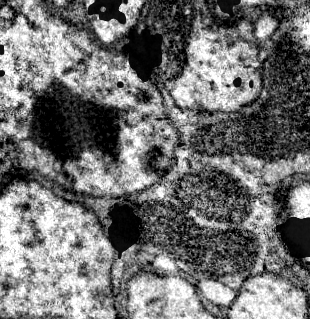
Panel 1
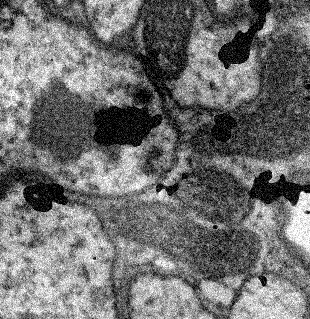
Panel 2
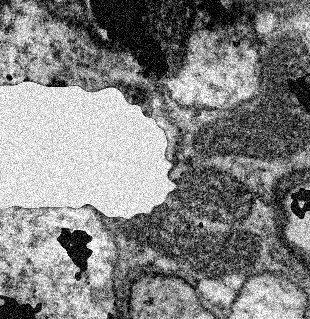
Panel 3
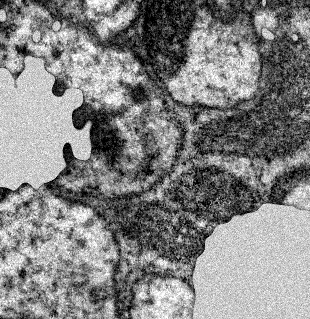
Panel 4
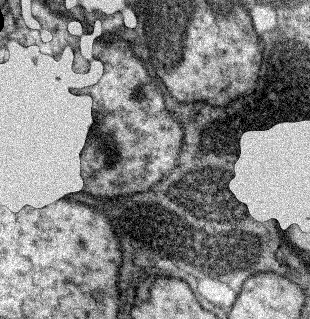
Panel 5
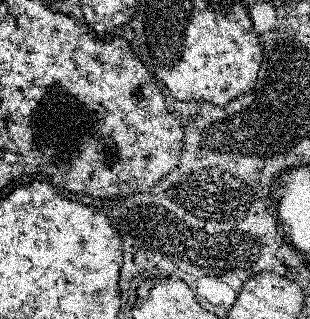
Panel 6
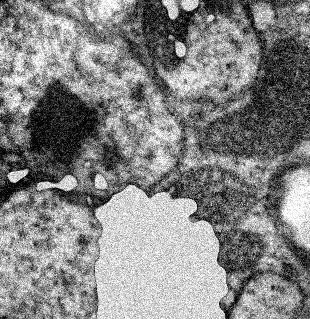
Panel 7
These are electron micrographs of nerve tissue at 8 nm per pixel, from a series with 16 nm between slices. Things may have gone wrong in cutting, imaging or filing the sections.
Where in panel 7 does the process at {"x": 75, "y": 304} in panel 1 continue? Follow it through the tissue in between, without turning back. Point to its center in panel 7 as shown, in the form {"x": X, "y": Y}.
{"x": 40, "y": 258}

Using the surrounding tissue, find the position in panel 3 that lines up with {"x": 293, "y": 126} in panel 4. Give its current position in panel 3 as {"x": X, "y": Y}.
{"x": 293, "y": 126}

